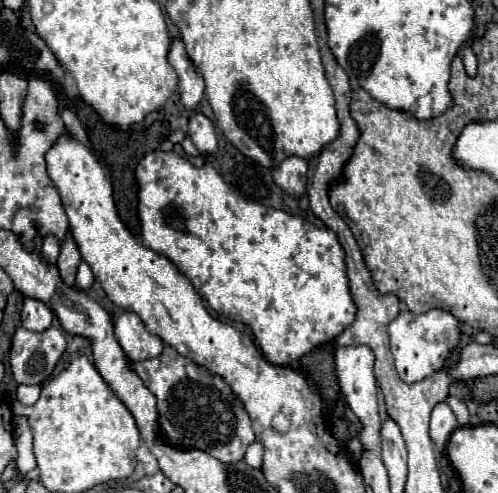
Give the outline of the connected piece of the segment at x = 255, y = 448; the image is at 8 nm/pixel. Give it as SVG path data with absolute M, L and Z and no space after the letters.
M253 441L253 443L247 447L245 463L251 465L253 469L259 469L259 467L261 467L261 459L263 459L263 445L261 445L261 441Z

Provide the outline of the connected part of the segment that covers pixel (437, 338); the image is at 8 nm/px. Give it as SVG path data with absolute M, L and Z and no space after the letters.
M431 309L421 315L401 311L399 317L389 323L387 331L391 341L391 353L395 359L395 369L405 383L421 381L421 377L427 377L429 373L433 373L433 369L441 369L441 365L445 365L445 361L451 357L451 351L457 347L461 335L459 321L443 309Z

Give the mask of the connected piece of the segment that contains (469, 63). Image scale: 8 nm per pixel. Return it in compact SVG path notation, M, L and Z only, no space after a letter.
M471 47L463 49L463 65L465 65L465 71L469 77L477 75L477 59L475 59L475 53L471 51Z

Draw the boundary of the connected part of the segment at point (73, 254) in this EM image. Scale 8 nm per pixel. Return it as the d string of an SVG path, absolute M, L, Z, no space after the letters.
M65 235L63 243L61 243L61 253L59 253L57 265L59 265L61 277L67 285L75 285L75 273L77 273L79 263L81 263L81 255L77 251L77 245L71 235Z

